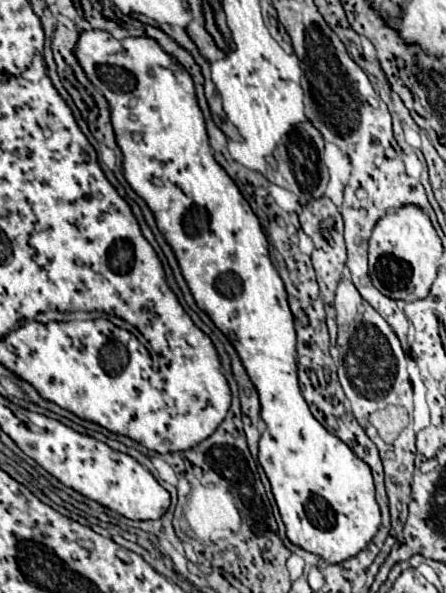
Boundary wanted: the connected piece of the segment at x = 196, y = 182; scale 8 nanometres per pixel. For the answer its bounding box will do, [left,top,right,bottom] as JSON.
[74,31,380,563]

